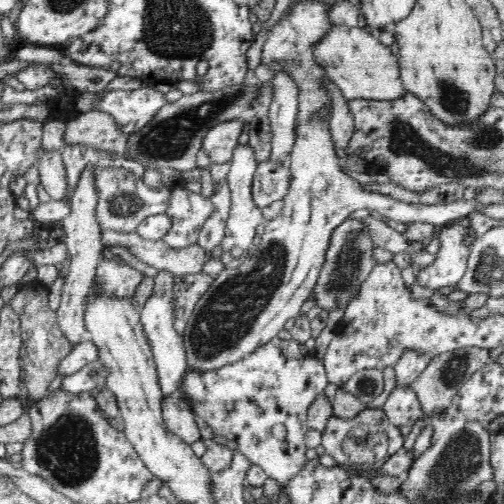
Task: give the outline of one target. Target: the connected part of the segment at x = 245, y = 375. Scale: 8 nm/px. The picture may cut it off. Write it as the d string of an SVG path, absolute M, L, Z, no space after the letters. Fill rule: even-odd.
M276 336L270 342L258 346L246 358L218 370L198 372L186 368L179 386L180 392L186 395L182 397L183 400L190 404L194 414L204 419L214 436L224 436L228 441L235 440L239 451L252 465L261 466L268 478L284 487L307 462L304 440L309 429L308 409L328 383L322 359L316 357L314 350L309 350L304 343L293 338L282 340Z

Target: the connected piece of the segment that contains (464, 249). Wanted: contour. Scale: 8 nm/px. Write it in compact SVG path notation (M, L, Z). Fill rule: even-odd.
M461 225L437 228L435 235L440 241L440 249L434 260L416 275L416 281L424 288L446 288L455 286L466 274L470 246L464 244L469 235Z

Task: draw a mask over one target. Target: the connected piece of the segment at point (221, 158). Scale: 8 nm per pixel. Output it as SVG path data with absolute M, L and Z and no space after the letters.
M243 119L220 122L204 136L202 149L208 154L212 163L222 164L231 160L234 148L244 130Z

